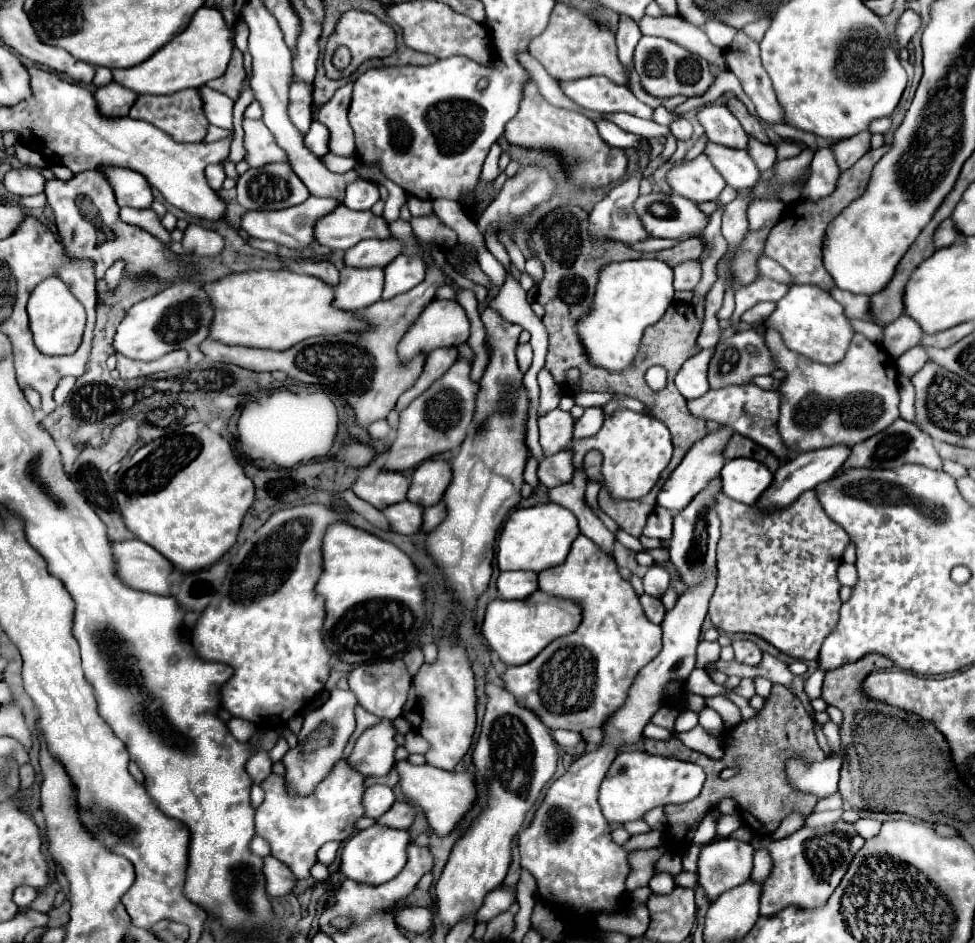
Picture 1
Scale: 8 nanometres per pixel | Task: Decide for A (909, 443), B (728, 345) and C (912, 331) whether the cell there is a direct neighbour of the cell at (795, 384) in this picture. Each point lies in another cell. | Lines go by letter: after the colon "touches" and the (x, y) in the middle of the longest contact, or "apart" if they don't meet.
A: touches (876, 433)
B: touches (769, 350)
C: touches (887, 351)

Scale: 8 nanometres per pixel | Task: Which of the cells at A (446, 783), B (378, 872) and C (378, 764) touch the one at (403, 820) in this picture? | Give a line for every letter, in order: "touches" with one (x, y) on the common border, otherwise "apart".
A: touches (413, 805)
B: touches (390, 827)
C: apart

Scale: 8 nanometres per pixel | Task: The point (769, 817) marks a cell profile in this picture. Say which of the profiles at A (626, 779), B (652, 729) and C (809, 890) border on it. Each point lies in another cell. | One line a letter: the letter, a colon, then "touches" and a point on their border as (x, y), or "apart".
A: touches (684, 761)
B: touches (658, 738)
C: touches (762, 837)

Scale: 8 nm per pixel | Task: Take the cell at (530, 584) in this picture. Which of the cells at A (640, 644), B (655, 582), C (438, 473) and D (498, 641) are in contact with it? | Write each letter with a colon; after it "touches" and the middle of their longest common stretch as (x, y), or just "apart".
A: touches (537, 580)
B: apart
C: apart
D: touches (515, 599)

